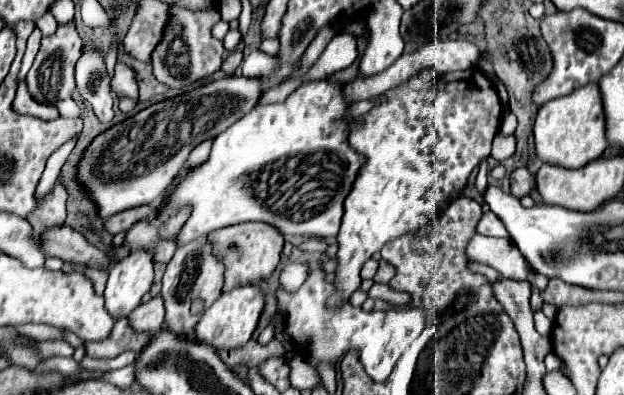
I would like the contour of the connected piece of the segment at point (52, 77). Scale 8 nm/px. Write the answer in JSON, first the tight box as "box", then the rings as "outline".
{"box":[27,22,81,106],"outline":[[[69,22],[69,24],[59,24],[57,32],[49,38],[43,38],[41,40],[41,48],[39,48],[39,54],[27,74],[27,86],[29,86],[29,92],[33,94],[33,98],[37,98],[37,102],[41,104],[49,104],[49,106],[55,106],[57,100],[63,100],[63,98],[71,98],[73,90],[75,90],[75,80],[73,80],[73,64],[81,52],[81,36],[77,34],[75,30],[75,24]]]}

